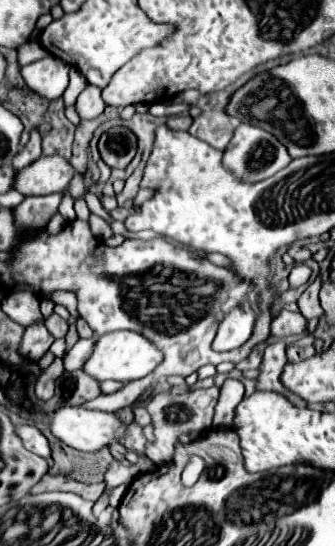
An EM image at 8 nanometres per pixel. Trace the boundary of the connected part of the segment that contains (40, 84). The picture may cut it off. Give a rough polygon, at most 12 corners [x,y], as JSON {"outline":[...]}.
{"outline":[[48,54],[22,66],[26,84],[56,100],[68,86],[70,64]]}

